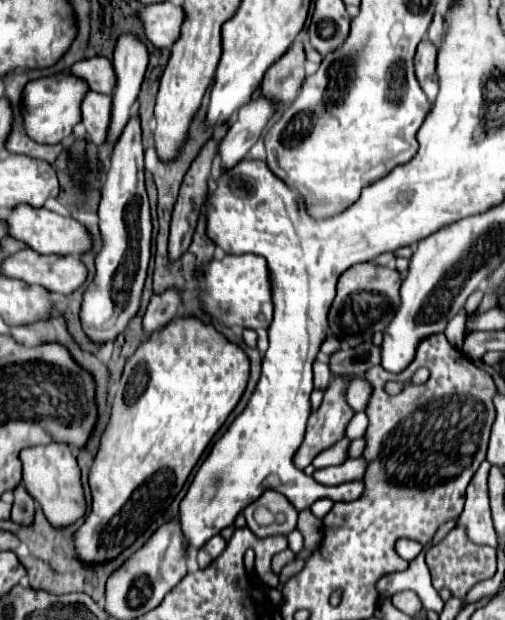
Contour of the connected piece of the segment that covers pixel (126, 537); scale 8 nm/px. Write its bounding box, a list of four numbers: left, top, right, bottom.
[72,317,250,567]

